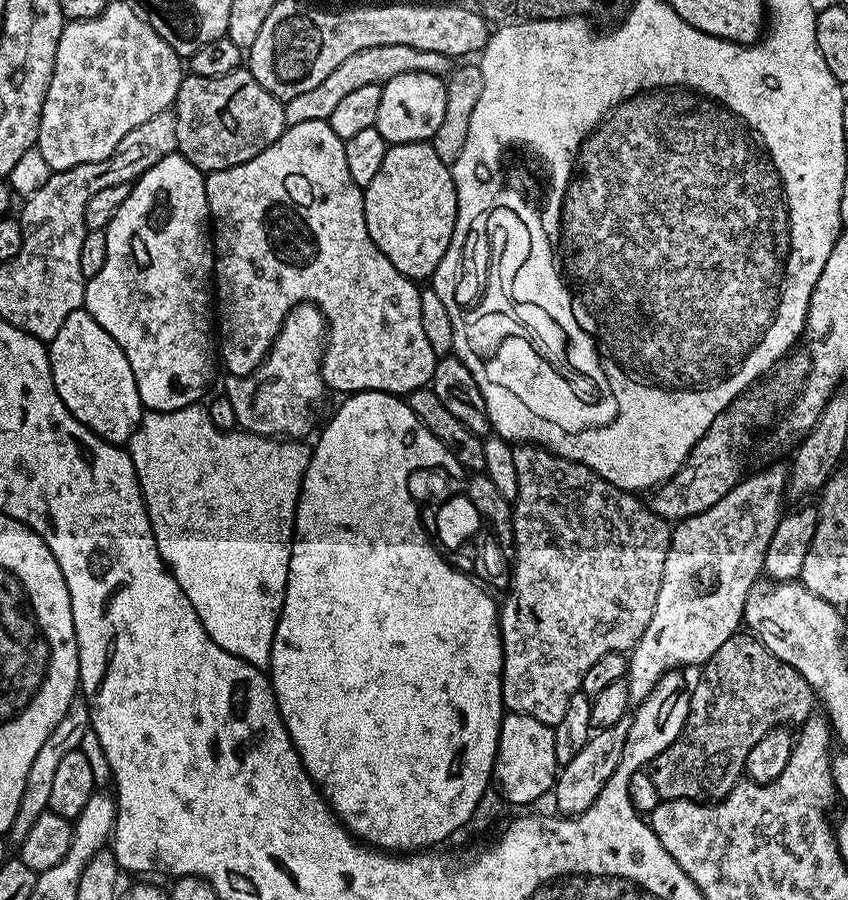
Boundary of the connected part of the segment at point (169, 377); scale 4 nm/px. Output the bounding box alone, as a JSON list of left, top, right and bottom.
[83,154,218,412]

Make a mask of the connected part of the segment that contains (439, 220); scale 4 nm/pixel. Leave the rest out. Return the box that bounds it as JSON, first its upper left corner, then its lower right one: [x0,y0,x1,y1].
[363,143,456,282]

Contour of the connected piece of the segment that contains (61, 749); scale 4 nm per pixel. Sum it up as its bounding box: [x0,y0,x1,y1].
[6,698,91,845]

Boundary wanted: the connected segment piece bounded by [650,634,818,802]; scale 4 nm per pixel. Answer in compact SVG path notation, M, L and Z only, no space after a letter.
M737 634L730 637L726 642L722 642L722 646L718 646L718 650L708 659L707 662L699 669L700 681L696 685L691 685L690 695L688 697L688 713L686 714L686 722L682 726L682 730L678 734L678 738L674 742L670 742L670 746L666 746L666 750L662 750L662 754L658 754L658 758L654 758L650 765L650 775L654 782L654 787L658 789L661 800L695 800L699 798L704 802L715 802L723 798L726 794L730 794L730 790L739 784L744 776L744 763L746 762L746 754L750 754L750 750L754 750L754 746L758 746L758 742L772 728L781 726L802 726L814 714L818 700L812 691L812 687L806 682L806 678L802 678L802 674L798 674L798 670L794 670L794 666L790 666L786 662L782 662L782 658L774 655L765 644L761 644L755 636L751 634Z

